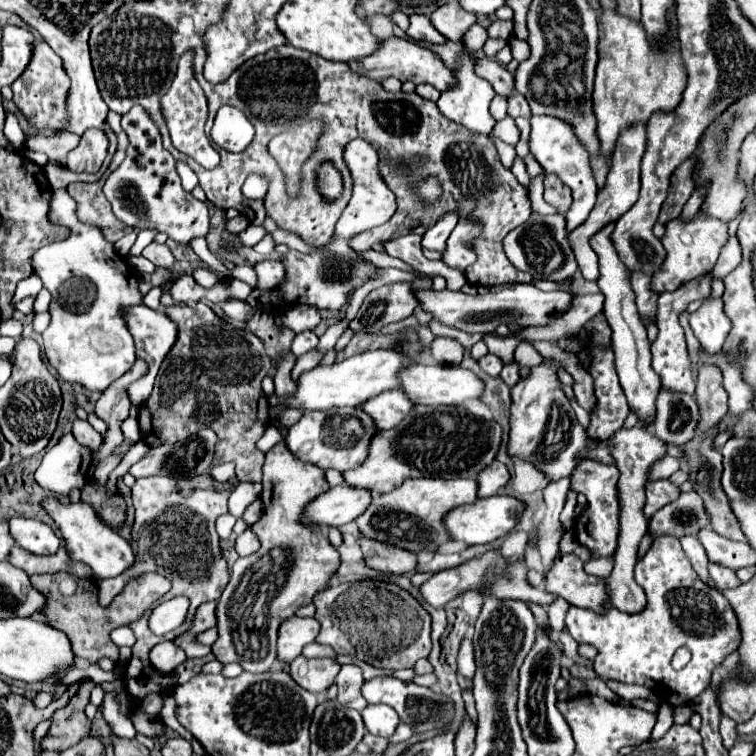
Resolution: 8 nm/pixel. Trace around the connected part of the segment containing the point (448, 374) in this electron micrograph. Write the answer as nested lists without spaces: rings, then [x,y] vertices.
[[[407,365],[399,371],[399,383],[403,393],[407,393],[409,401],[415,405],[459,405],[483,393],[483,383],[459,365]]]

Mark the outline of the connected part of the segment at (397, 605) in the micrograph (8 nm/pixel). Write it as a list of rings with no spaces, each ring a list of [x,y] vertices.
[[[373,579],[343,583],[337,587],[329,587],[323,593],[317,593],[313,603],[317,607],[315,619],[321,623],[317,641],[331,645],[337,653],[351,655],[373,667],[393,671],[393,669],[411,669],[421,657],[427,657],[431,651],[431,615],[409,591],[401,589],[395,583]]]

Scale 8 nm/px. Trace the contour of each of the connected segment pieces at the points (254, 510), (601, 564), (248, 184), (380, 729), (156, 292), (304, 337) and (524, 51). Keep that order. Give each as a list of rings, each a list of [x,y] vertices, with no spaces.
[[[256,500],[247,507],[241,519],[245,521],[248,526],[251,526],[259,520],[261,513],[263,513],[263,505],[261,505],[260,500]]]
[[[601,557],[601,559],[591,559],[584,564],[585,573],[597,573],[597,577],[607,578],[611,575],[614,566],[614,558]]]
[[[253,173],[253,175],[249,175],[245,179],[243,193],[249,199],[263,199],[265,197],[265,191],[267,191],[267,185],[269,185],[269,179],[265,179],[265,175]]]
[[[367,705],[361,711],[361,717],[365,721],[367,731],[381,737],[391,737],[395,733],[395,727],[399,725],[397,713],[387,705]]]
[[[159,287],[152,288],[143,298],[143,303],[154,310],[162,308],[160,298],[162,295],[162,289]]]
[[[303,331],[303,333],[295,335],[293,345],[291,345],[291,351],[297,353],[297,355],[303,355],[303,353],[307,353],[309,349],[317,347],[317,343],[319,343],[319,337],[317,337],[313,331]]]
[[[511,37],[511,39],[509,39],[509,45],[511,45],[513,59],[525,61],[525,59],[529,57],[529,45],[527,45],[527,41],[521,41],[521,39],[517,39],[517,37]]]

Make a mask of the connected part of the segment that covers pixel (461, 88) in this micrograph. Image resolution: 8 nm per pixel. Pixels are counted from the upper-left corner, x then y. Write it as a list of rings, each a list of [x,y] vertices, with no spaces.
[[[477,23],[463,35],[463,39],[461,39],[463,51],[461,51],[461,55],[457,59],[457,67],[453,69],[455,85],[451,89],[443,91],[441,97],[439,97],[439,101],[437,101],[437,107],[441,109],[441,113],[445,117],[449,117],[455,123],[465,125],[467,129],[471,129],[475,133],[491,133],[491,129],[495,125],[495,119],[489,113],[489,103],[495,97],[495,91],[489,85],[489,81],[485,81],[483,77],[479,77],[475,73],[475,65],[477,65],[475,53],[485,45],[485,41],[487,41],[487,31],[481,25],[477,25]]]

